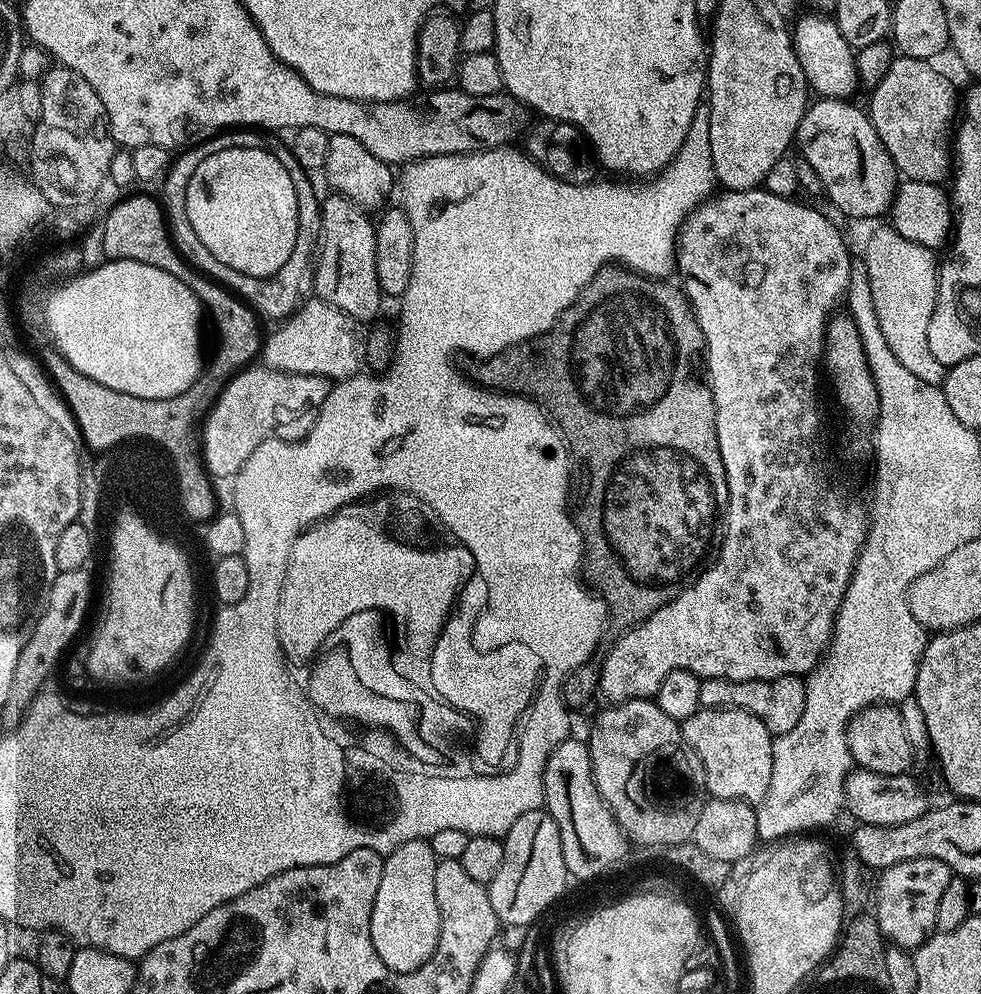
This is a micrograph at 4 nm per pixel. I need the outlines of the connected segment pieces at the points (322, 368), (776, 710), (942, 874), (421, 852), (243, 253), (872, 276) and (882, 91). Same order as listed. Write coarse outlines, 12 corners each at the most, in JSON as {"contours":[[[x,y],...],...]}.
{"contours":[[[309,298],[262,344],[283,372],[353,375],[344,313]],[[800,676],[701,679],[701,708],[742,708],[773,737],[806,707]],[[934,858],[879,873],[874,915],[889,945],[932,935],[953,875]],[[427,840],[383,857],[370,938],[392,972],[440,937]],[[267,148],[201,155],[182,207],[202,246],[268,276],[298,209]],[[880,228],[862,249],[878,326],[926,384],[938,256]],[[897,55],[870,119],[897,173],[949,179],[956,88]]]}

